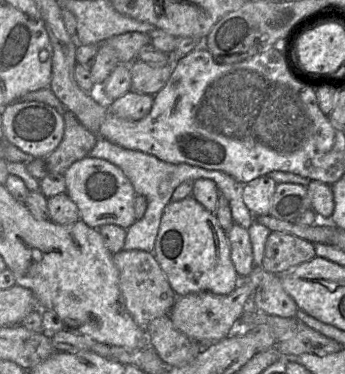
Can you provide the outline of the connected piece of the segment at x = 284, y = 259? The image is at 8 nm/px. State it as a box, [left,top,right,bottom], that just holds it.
[261,232,316,274]

